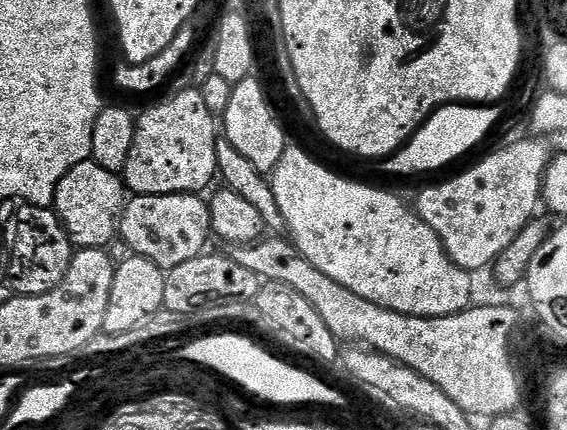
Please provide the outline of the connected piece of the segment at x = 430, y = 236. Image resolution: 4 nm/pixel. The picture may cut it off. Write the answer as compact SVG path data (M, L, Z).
M295 145L286 147L281 161L277 161L275 168L269 172L269 178L273 197L277 197L277 206L281 208L281 217L285 217L286 234L296 249L314 267L321 269L321 273L325 273L325 277L333 277L333 281L345 285L345 289L353 289L353 293L357 293L357 297L365 297L365 301L426 319L456 315L472 306L472 276L447 256L437 233L433 233L433 229L429 229L429 225L425 225L425 221L412 208L410 211L397 196L379 187L366 187L363 183L346 179L322 167L313 156L306 155Z

